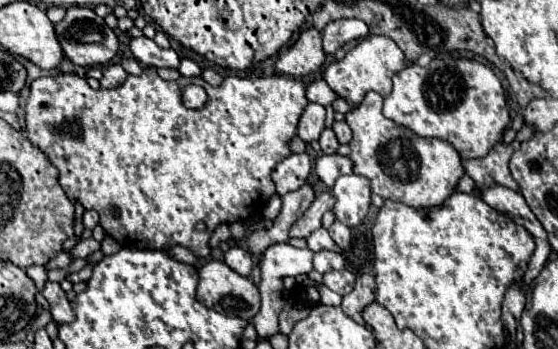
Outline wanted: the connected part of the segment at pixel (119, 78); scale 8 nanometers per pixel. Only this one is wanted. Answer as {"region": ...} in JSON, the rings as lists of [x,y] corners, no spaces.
{"region":[[[111,63],[111,65],[105,67],[105,71],[103,71],[101,87],[103,87],[103,89],[119,87],[119,85],[125,81],[125,77],[127,77],[127,73],[125,73],[125,69],[121,67],[121,63]]]}

